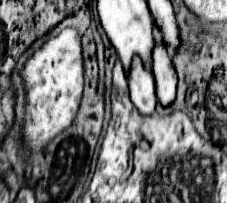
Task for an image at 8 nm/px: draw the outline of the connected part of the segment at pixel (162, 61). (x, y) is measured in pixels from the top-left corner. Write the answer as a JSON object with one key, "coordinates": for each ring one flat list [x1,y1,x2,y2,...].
{"coordinates":[[155,31,155,49,153,49,153,75,157,81,157,99,163,107,173,103,175,87,177,87,177,73,171,63,171,55,167,45,163,43,159,31]]}

